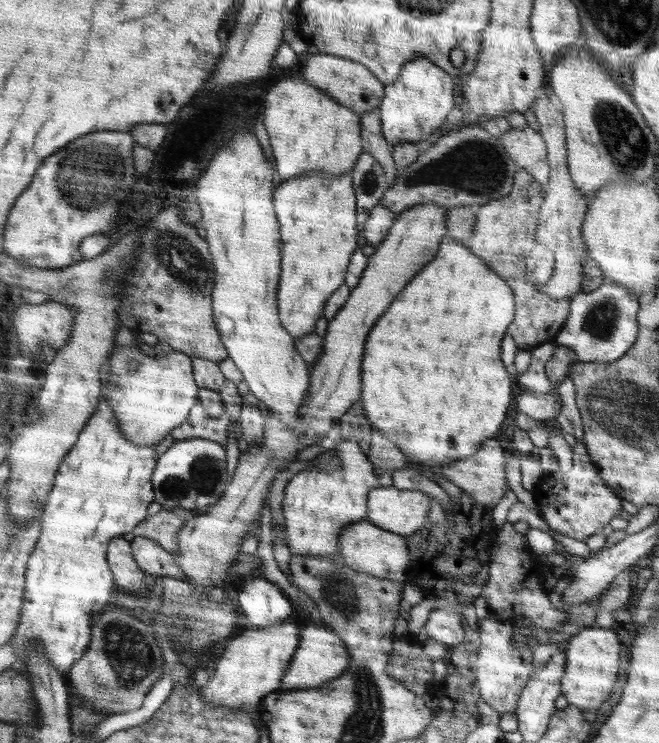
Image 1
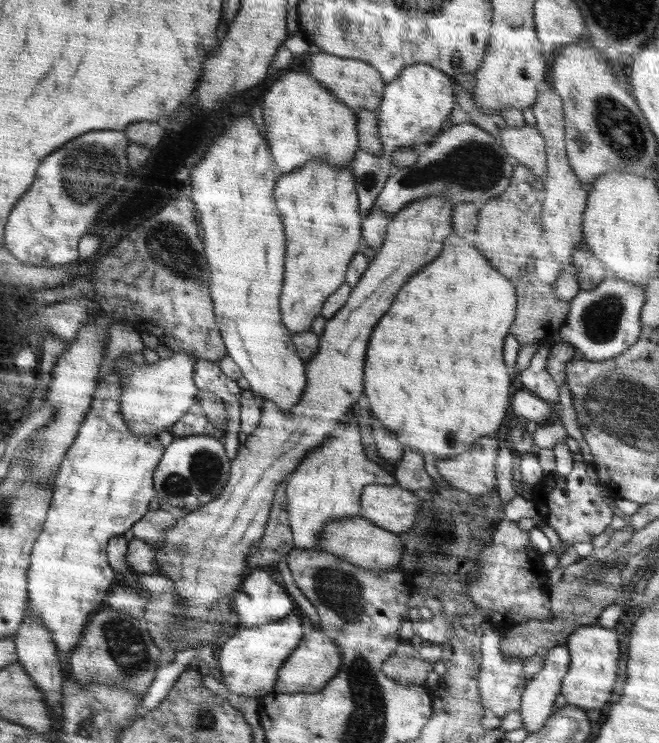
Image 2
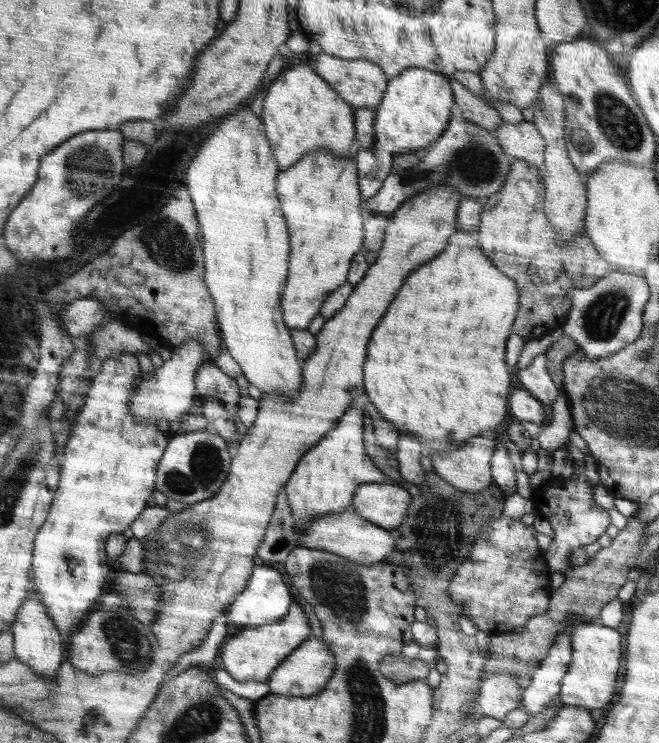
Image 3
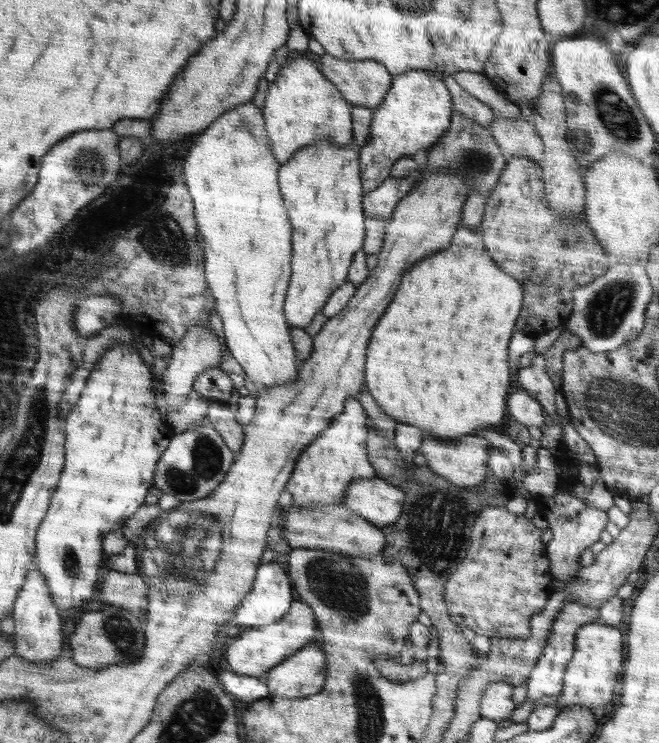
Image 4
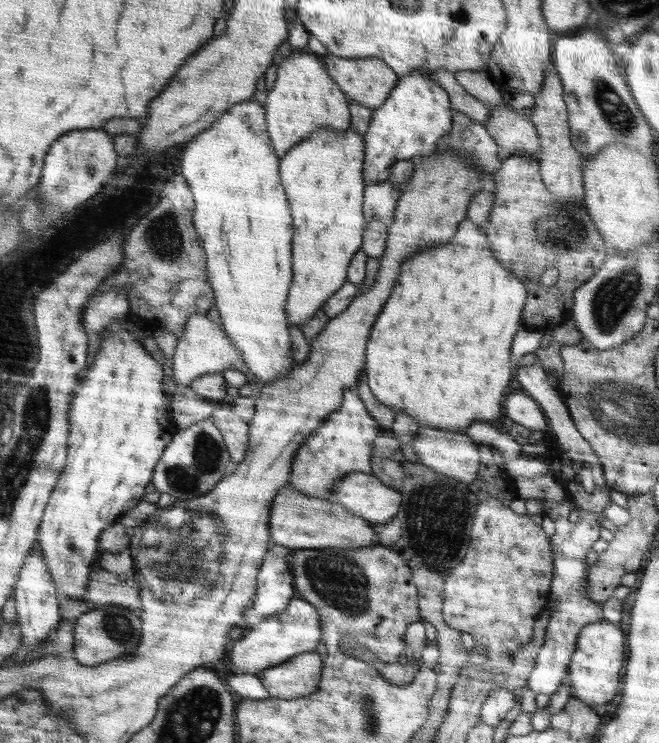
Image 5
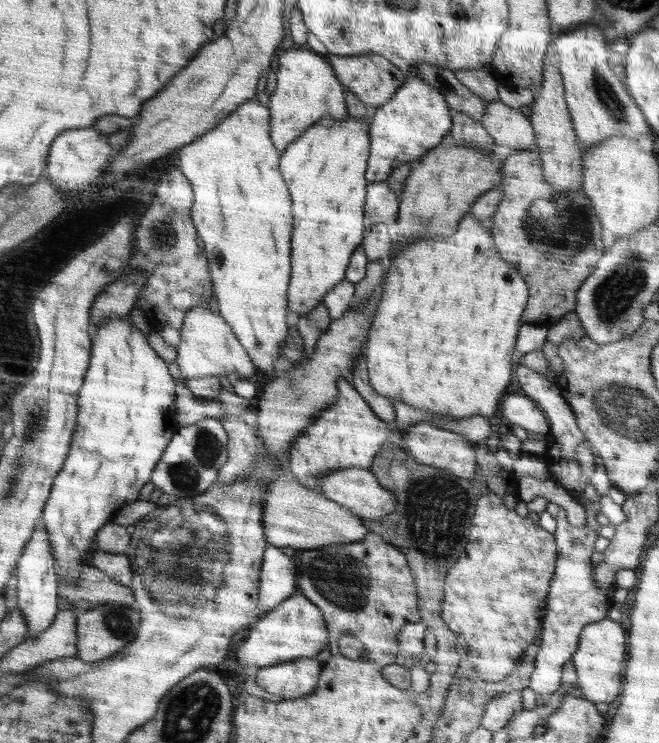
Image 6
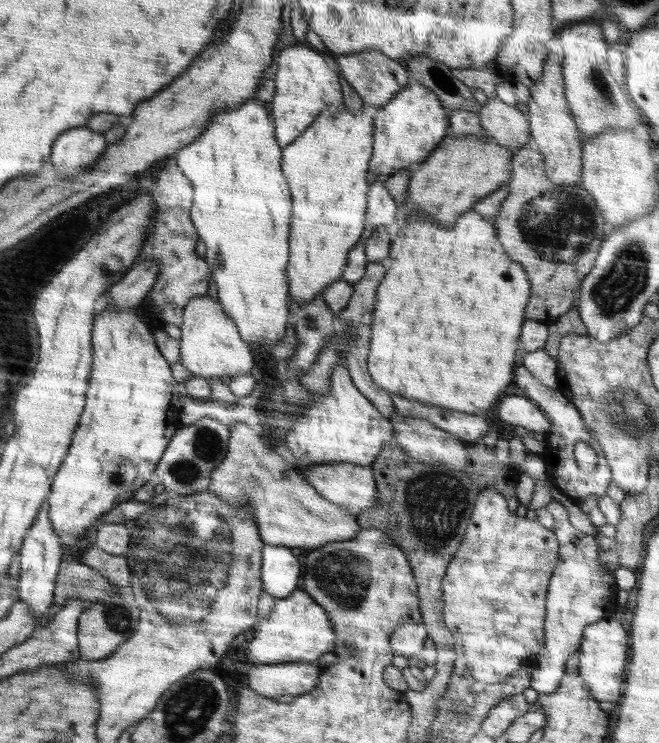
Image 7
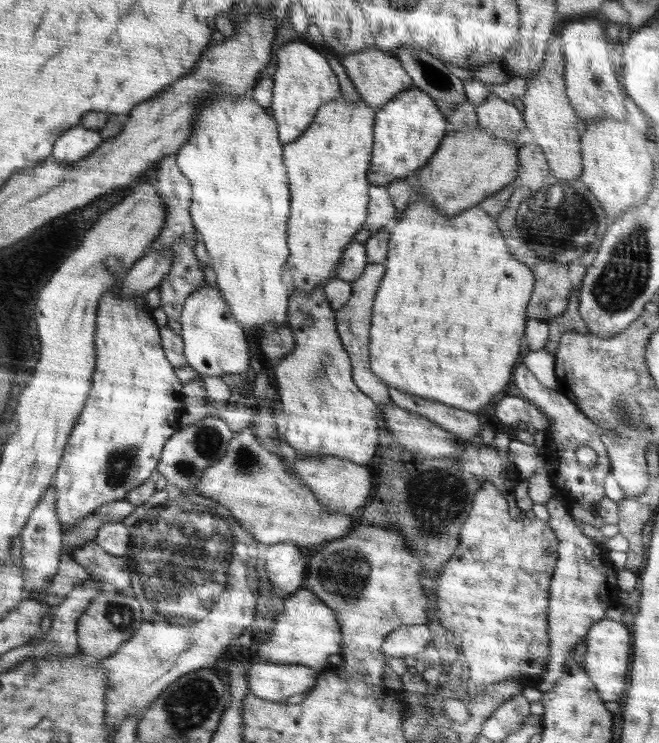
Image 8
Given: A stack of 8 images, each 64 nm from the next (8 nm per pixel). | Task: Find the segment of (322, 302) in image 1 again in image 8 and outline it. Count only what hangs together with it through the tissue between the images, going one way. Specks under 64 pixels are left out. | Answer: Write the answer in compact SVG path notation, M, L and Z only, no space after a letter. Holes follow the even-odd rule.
M340 99L329 101L315 114L309 127L291 143L283 145L284 166L289 178L289 191L291 194L290 218L288 220L287 246L289 249L288 268L295 290L312 292L323 285L336 279L336 268L342 262L342 252L353 242L356 232L360 232L365 223L368 203L369 188L368 167L373 151L373 128L375 112L362 100L350 103Z

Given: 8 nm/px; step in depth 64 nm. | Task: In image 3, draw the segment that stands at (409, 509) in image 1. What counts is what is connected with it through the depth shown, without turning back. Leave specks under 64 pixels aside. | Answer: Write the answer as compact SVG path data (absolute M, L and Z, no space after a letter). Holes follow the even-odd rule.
M393 483L362 484L352 500L356 515L376 526L400 528L408 516L412 496L406 487Z

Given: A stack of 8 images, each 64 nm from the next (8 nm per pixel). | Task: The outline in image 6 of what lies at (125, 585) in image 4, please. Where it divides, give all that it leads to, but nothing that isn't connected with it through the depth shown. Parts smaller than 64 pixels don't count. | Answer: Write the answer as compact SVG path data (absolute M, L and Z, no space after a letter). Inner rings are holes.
M90 564L82 566L81 578L76 583L58 581L57 595L74 604L78 613L106 602L125 603L137 608L135 587L124 586L112 580L102 570Z

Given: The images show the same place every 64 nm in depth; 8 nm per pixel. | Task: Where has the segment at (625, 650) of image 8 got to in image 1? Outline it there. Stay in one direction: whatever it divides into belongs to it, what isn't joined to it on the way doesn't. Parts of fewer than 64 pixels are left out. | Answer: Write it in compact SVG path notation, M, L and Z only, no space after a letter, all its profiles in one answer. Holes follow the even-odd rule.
M606 625L583 627L568 640L567 649L564 651L568 661L560 679L561 695L569 705L583 711L600 708L600 704L610 696L620 670L620 640L616 632Z

